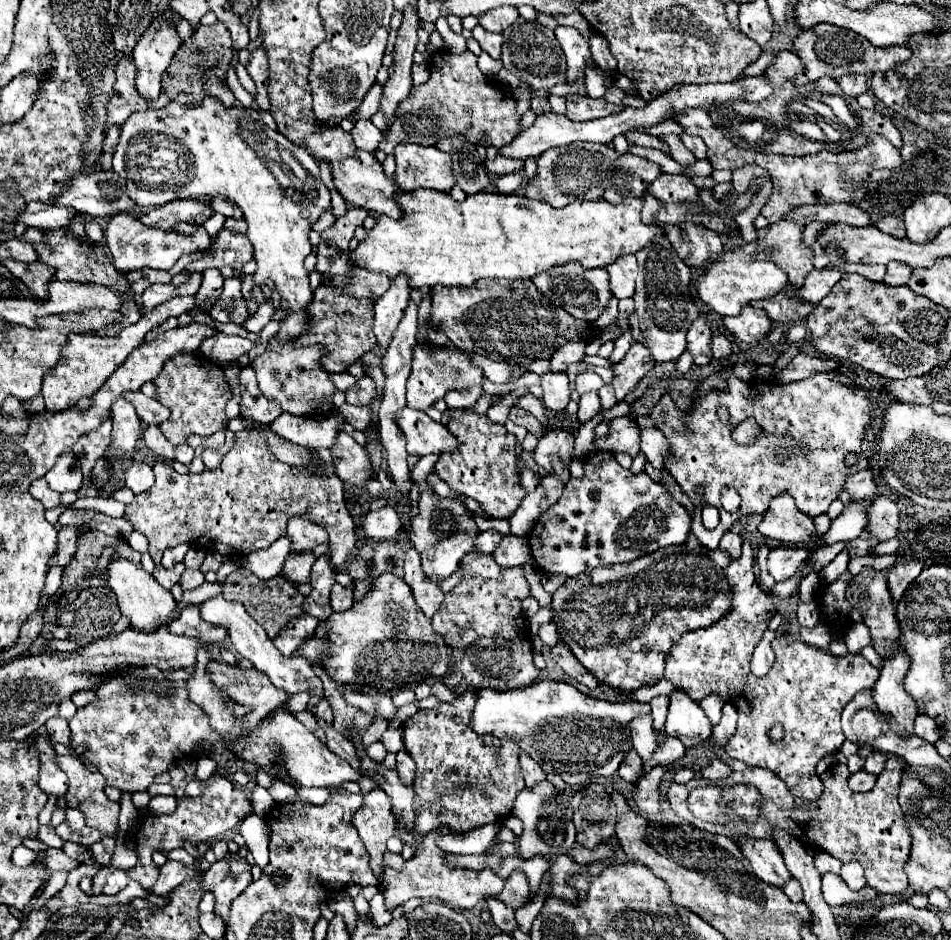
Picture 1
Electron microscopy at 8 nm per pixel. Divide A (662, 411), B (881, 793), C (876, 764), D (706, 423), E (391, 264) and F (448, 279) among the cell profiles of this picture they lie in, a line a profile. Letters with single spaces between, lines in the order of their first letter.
A D
B
C
E F

